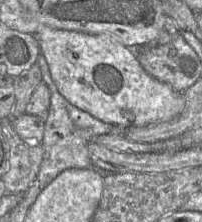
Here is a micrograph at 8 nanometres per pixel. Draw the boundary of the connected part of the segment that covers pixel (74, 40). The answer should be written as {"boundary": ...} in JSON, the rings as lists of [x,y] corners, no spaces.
{"boundary":[[[41,25],[34,34],[59,93],[72,105],[115,126],[170,121],[185,107],[182,92],[150,76],[136,55],[107,34],[88,34]]]}

